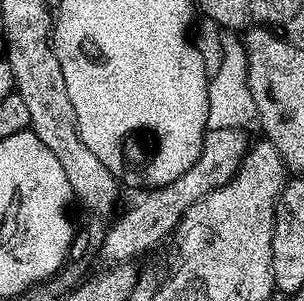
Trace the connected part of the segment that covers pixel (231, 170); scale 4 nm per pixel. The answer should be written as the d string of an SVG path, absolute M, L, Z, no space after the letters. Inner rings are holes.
M238 128L208 130L204 135L202 152L188 171L182 172L182 176L178 176L178 180L174 180L168 186L152 188L141 193L144 195L112 227L107 227L102 241L102 258L105 258L105 263L132 262L139 254L154 249L164 237L165 241L194 203L236 175L244 155L248 153L250 145L248 133L247 129Z

